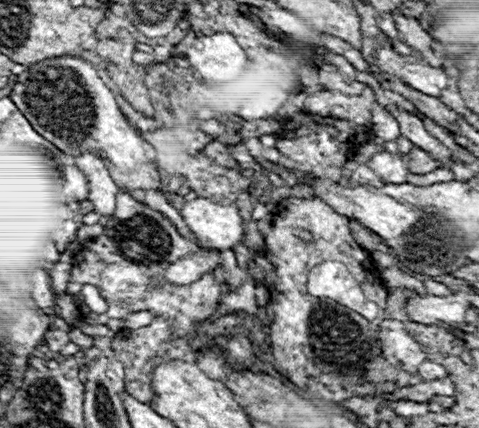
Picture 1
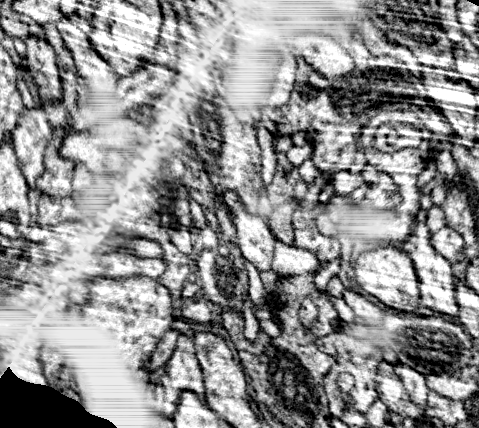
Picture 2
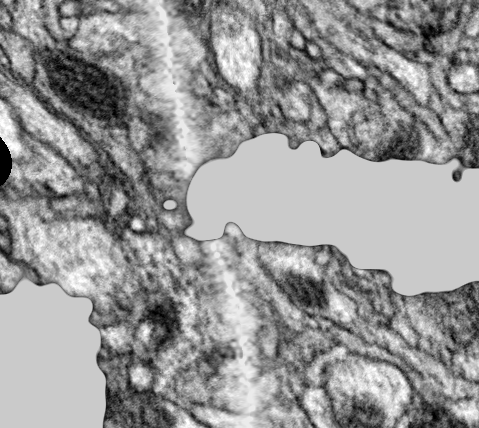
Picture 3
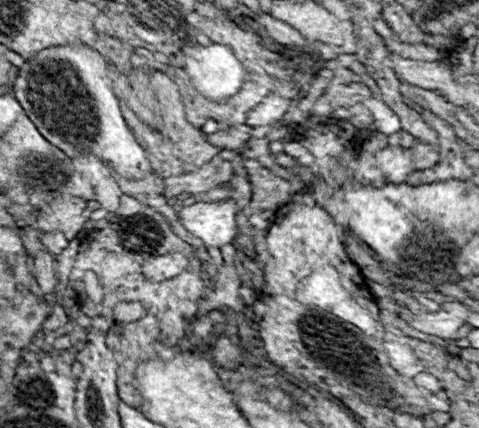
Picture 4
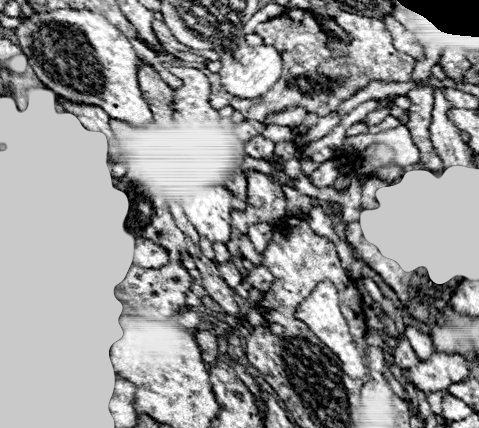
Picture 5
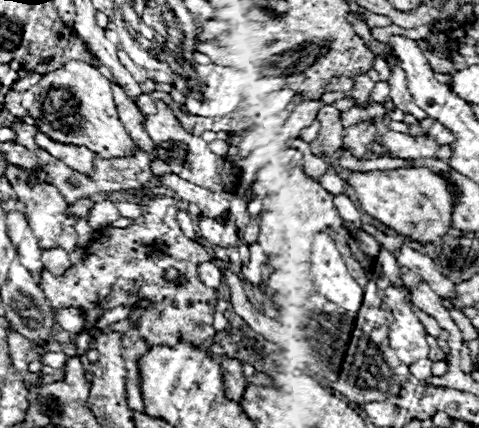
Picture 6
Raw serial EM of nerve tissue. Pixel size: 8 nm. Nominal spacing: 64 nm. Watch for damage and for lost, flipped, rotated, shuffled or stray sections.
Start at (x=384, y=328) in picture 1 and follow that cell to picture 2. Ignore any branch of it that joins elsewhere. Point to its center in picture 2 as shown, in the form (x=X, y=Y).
(x=359, y=357)

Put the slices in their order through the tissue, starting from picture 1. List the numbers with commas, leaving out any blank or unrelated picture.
1, 4, 5, 6, 3, 2

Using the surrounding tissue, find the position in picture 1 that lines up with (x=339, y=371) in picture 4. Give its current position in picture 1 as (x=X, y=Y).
(x=343, y=373)

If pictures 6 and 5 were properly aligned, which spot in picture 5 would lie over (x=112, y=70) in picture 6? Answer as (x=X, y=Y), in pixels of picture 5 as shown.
(x=142, y=39)

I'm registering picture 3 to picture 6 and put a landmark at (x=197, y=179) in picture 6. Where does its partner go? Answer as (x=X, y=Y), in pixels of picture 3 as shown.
(x=281, y=276)

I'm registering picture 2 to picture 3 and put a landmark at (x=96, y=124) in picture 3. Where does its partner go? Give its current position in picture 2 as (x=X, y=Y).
(x=252, y=356)

